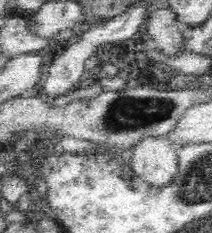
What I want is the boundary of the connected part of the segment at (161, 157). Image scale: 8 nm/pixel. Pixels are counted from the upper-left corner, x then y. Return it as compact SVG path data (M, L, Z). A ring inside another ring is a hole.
M146 136L129 149L130 166L133 174L152 186L171 182L176 174L178 145L171 139L160 136Z

